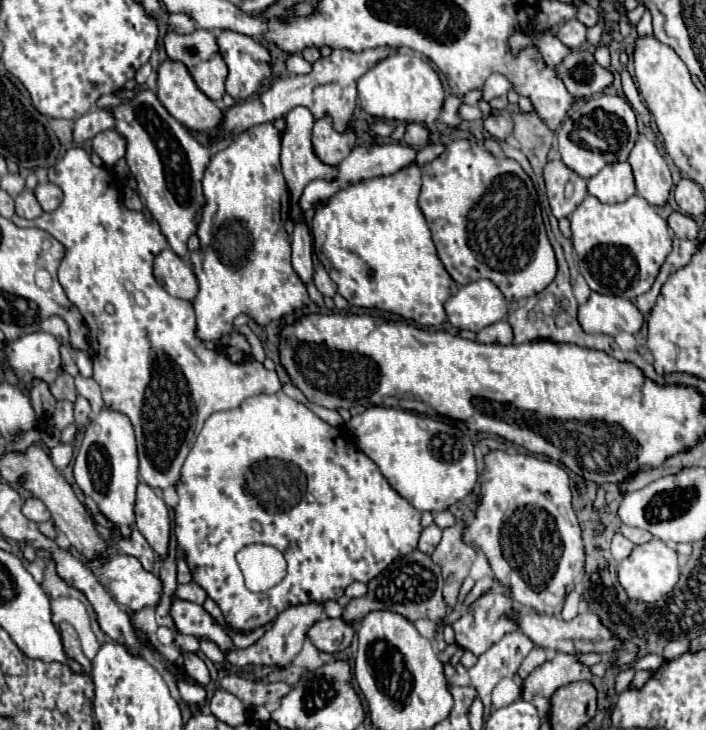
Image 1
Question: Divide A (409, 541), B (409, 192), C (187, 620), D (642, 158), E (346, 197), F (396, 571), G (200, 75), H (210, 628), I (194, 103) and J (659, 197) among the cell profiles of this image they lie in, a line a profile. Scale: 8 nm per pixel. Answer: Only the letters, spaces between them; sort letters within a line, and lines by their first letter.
A
B E
C H
D J
F
G
I

